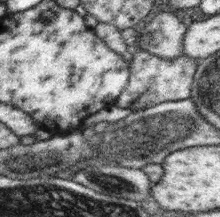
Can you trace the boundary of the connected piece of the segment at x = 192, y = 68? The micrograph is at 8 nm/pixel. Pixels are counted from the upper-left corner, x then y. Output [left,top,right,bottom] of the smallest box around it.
[117,49,198,111]

